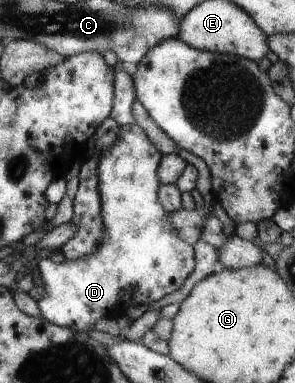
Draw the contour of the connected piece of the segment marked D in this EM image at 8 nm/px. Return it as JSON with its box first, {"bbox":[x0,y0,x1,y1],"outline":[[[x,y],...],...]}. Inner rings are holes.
{"bbox":[35,123,196,333],"outline":[[[135,123],[120,126],[113,144],[101,153],[98,162],[98,191],[105,234],[94,253],[62,264],[55,263],[50,258],[39,260],[39,272],[45,287],[35,292],[35,297],[39,316],[47,322],[89,333],[100,318],[117,318],[125,315],[131,306],[159,302],[164,296],[179,290],[193,272],[196,265],[194,248],[179,238],[178,231],[169,222],[168,212],[158,199],[158,188],[162,185],[158,177],[158,166],[162,156],[144,130]]]}

